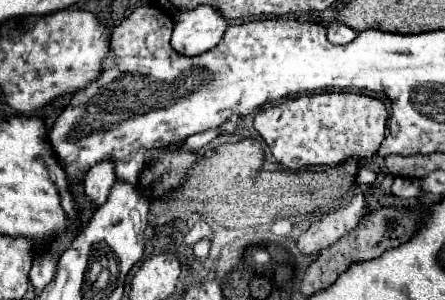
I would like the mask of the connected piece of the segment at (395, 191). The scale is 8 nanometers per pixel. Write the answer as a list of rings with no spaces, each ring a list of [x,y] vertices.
[[[397,176],[394,178],[391,192],[396,197],[408,199],[418,197],[422,190],[418,179]]]

